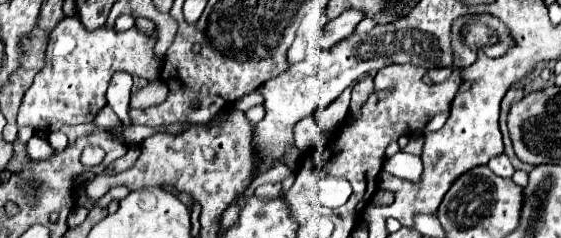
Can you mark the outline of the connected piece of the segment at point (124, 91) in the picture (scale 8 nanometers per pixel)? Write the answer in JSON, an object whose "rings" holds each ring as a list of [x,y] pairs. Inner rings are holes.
{"rings":[[[117,71],[111,81],[109,81],[109,89],[107,89],[107,105],[117,113],[117,117],[129,125],[129,99],[131,99],[131,87],[133,87],[133,79],[129,73],[125,71]]]}

